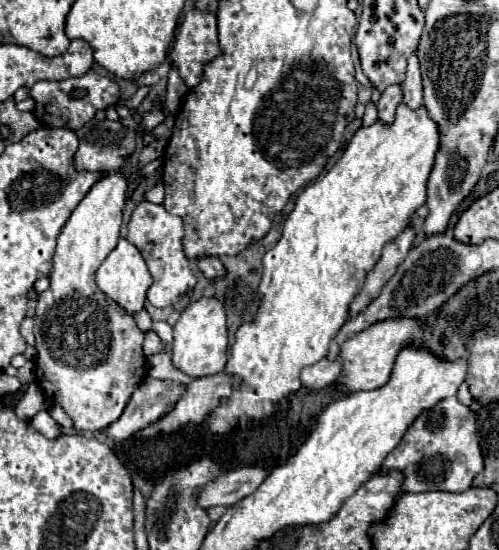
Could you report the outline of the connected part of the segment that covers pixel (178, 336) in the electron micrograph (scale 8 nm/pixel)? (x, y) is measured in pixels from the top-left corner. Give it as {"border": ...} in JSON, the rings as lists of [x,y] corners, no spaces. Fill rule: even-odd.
{"border":[[[201,297],[183,309],[173,327],[173,365],[187,375],[205,377],[225,369],[227,363],[227,323],[225,309],[215,297]]]}

